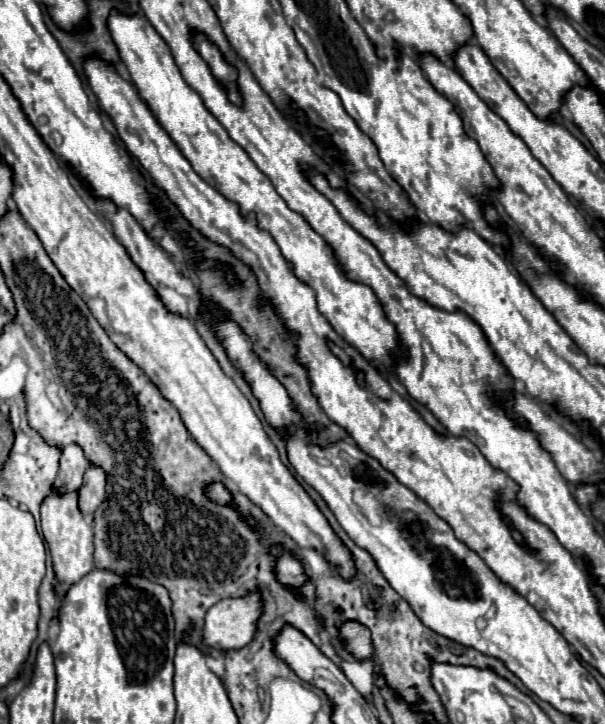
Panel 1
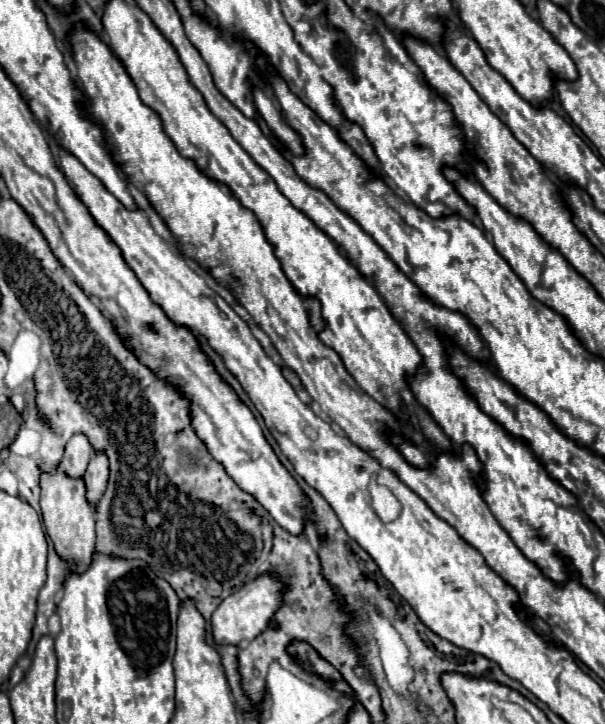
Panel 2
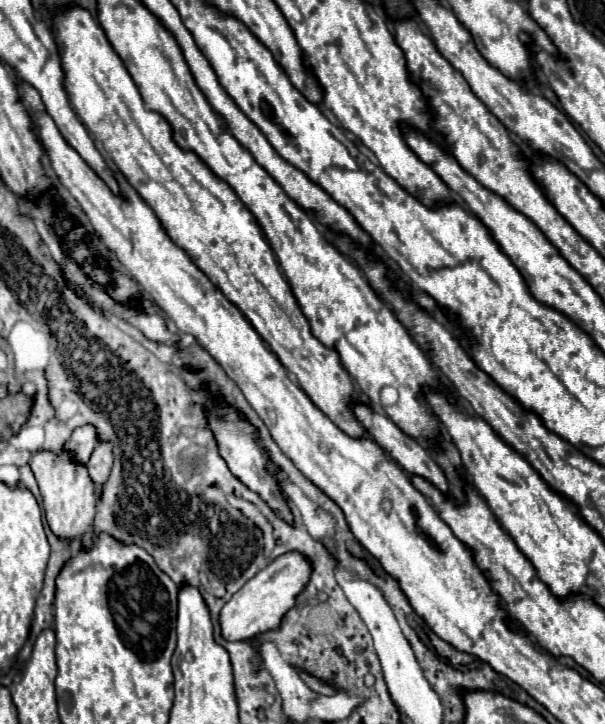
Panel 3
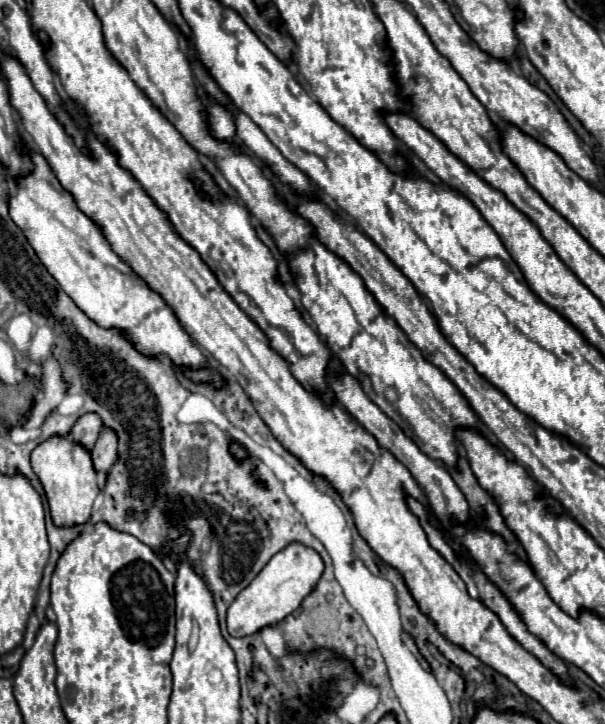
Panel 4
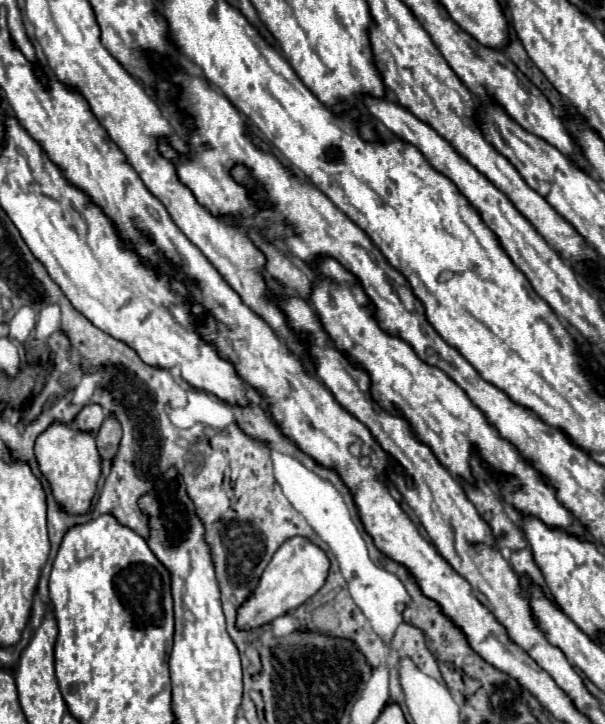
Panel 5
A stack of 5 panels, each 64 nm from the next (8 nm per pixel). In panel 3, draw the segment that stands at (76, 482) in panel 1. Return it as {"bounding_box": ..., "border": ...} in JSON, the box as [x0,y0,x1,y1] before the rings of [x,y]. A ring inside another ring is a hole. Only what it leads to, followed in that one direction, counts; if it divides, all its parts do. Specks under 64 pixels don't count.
{"bounding_box":[64,426,98,464],"border":[[[82,426],[72,432],[72,436],[64,444],[64,448],[68,448],[68,452],[76,452],[76,456],[80,456],[80,460],[84,460],[84,464],[86,464],[96,444],[98,444],[98,438],[94,432],[94,426]]]}

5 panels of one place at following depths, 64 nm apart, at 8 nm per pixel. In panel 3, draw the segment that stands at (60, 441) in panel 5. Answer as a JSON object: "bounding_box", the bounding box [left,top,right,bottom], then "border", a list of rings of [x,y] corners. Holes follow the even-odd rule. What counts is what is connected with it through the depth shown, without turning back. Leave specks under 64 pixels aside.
{"bounding_box":[32,452,96,550],"border":[[[36,452],[32,456],[32,472],[38,480],[40,494],[42,494],[42,506],[46,514],[46,522],[54,536],[60,536],[62,540],[78,540],[84,550],[92,548],[94,544],[94,514],[96,514],[96,494],[92,480],[88,476],[86,466],[76,464],[74,456],[68,452]]]}

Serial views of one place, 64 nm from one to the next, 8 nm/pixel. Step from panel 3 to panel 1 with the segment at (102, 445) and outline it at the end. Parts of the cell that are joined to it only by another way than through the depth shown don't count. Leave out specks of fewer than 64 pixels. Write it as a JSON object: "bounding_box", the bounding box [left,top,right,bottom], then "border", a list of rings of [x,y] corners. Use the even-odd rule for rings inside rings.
{"bounding_box":[78,466,106,516],"border":[[[90,466],[84,474],[84,484],[78,490],[78,504],[80,504],[80,512],[84,512],[84,516],[92,516],[96,512],[96,508],[104,502],[106,494],[104,494],[104,486],[106,486],[106,476],[98,466]]]}

